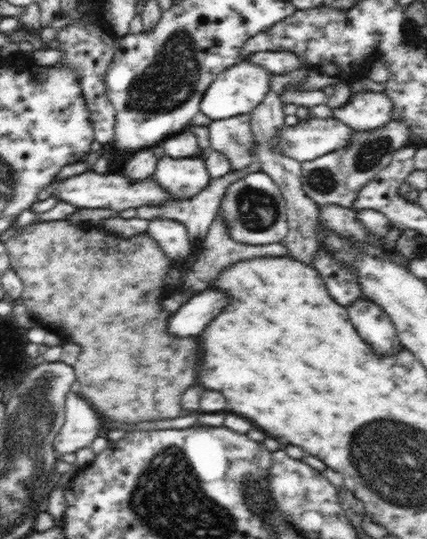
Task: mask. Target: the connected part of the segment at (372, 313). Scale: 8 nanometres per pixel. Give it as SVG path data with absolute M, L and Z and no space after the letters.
M361 298L347 308L349 318L361 338L381 354L394 355L402 348L394 322L377 304Z

